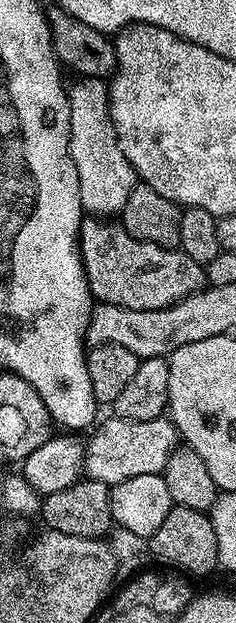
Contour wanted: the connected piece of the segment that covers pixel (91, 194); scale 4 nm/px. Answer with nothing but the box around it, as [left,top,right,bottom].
[68,77,138,219]

